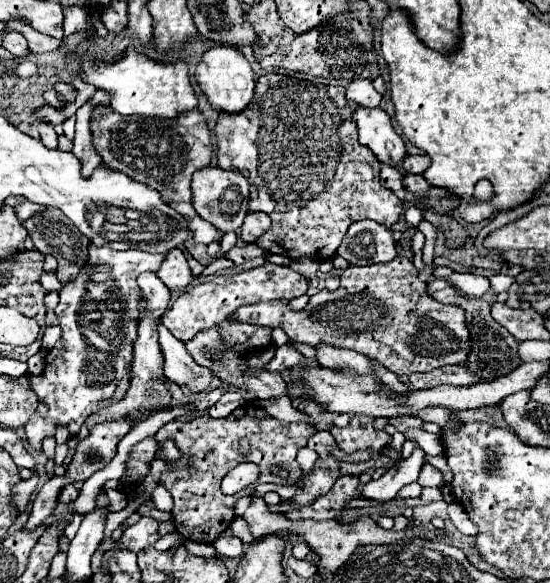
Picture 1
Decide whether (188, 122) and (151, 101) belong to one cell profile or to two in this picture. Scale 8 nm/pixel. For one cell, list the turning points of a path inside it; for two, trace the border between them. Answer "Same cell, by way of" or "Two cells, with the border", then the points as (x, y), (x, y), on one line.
Two cells, with the border (111, 107), (121, 115), (138, 115), (163, 119), (177, 119), (183, 113), (199, 109)

